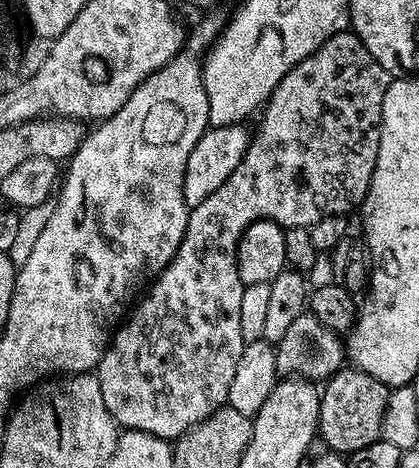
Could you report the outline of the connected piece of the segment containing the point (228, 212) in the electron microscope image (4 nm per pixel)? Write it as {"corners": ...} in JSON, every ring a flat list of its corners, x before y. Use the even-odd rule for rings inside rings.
{"corners":[[351,29,339,31,337,35,330,37,314,53,310,53,310,57,298,61,298,65,294,65,294,69,290,69,290,73,286,73,286,77,282,77,282,81,278,81,274,93,259,112,260,124,257,125,256,131,254,127,251,132,246,153,242,157,242,161,238,161,238,169,234,169,234,173,230,173,230,177,226,177,226,185,222,185,222,189,218,189,218,193,210,193,210,197,206,197,206,201,202,201,202,205,189,210,186,233,182,237,182,245,178,245,179,253,168,262,168,268,160,272,151,286,147,288,148,296,144,300,141,298,131,308,127,318,119,324,118,330,112,336,112,342,104,351,104,356,100,358,100,364,94,368,96,380,102,385,102,401,106,401,106,409,110,409,117,425,129,431,141,431,150,433,159,439,175,441,194,425,198,425,203,419,216,412,218,408,227,404,230,385,234,382,234,373,238,366,238,357,242,357,242,349,245,345,242,329,238,325,240,302,242,302,245,285,238,277,238,265,236,264,236,246,242,233,251,223,256,223,259,219,269,219,285,229,290,227,309,228,318,221,322,221,322,217,347,216,348,211,354,210,355,207,357,210,363,204,366,193,370,189,370,177,374,177,374,165,378,161,382,97,386,97,389,82,388,71,382,69,382,65,378,65,378,61,374,61,370,49,366,49,366,45,362,45,360,38]]}

